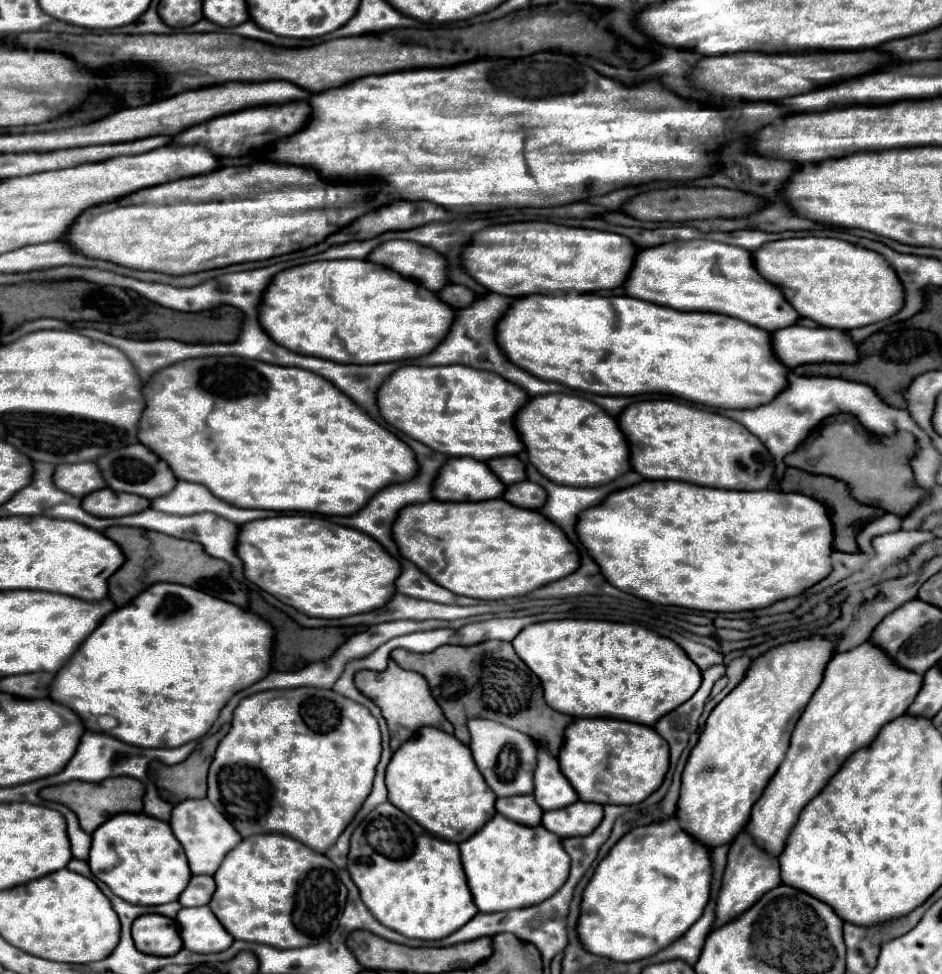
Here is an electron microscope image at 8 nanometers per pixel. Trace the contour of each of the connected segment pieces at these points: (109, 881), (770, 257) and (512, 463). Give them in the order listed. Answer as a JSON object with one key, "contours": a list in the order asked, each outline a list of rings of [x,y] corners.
{"contours":[[[[118,813],[92,833],[88,865],[114,895],[138,905],[164,905],[176,901],[186,889],[192,873],[182,845],[166,821],[146,813]]],[[[792,237],[792,239],[770,241],[752,251],[752,261],[756,265],[756,271],[766,281],[780,287],[782,295],[786,297],[786,301],[790,301],[790,305],[798,311],[800,317],[810,317],[822,327],[848,331],[848,329],[872,325],[872,323],[878,323],[896,315],[904,305],[902,283],[898,283],[894,269],[882,259],[882,255],[864,247],[856,247],[842,239]]],[[[506,455],[506,457],[498,457],[498,459],[488,459],[486,465],[490,467],[490,471],[506,485],[510,483],[518,483],[526,479],[526,471],[524,465],[518,457],[514,455]]]]}

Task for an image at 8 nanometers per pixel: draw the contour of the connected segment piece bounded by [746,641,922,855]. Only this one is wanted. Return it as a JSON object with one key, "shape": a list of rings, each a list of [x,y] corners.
{"shape":[[[864,641],[850,651],[836,653],[824,671],[820,687],[796,723],[788,753],[780,763],[776,777],[770,779],[762,797],[752,807],[746,829],[758,847],[764,847],[770,855],[780,855],[786,837],[806,803],[822,791],[846,757],[870,745],[886,723],[908,711],[920,687],[922,675],[896,665],[890,655],[884,655],[884,651],[870,641]]]}

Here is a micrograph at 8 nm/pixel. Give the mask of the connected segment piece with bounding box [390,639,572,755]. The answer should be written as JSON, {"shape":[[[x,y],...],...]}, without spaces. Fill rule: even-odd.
{"shape":[[[492,639],[470,647],[442,645],[428,655],[412,653],[406,649],[394,649],[390,657],[402,669],[418,671],[428,681],[432,697],[442,707],[446,719],[454,725],[454,737],[458,741],[462,743],[470,741],[470,735],[466,731],[466,719],[482,717],[506,723],[530,735],[538,745],[546,747],[550,753],[558,755],[558,749],[562,747],[564,741],[564,729],[572,723],[572,717],[546,709],[542,695],[538,695],[540,691],[536,675],[516,655],[512,643]],[[534,697],[536,697],[536,709],[532,703]]]}

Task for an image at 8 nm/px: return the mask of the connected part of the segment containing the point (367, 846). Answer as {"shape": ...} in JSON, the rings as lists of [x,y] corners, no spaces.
{"shape":[[[392,803],[378,805],[350,837],[348,871],[380,923],[410,939],[436,941],[466,925],[478,907],[464,877],[458,845],[422,831]]]}

